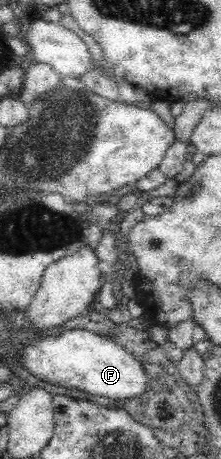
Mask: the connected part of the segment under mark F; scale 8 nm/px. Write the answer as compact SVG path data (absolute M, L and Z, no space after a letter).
M85 329L67 330L59 336L47 336L43 340L29 342L19 360L33 376L45 382L65 388L77 388L113 401L129 400L150 393L150 378L140 360L109 337L93 334Z

